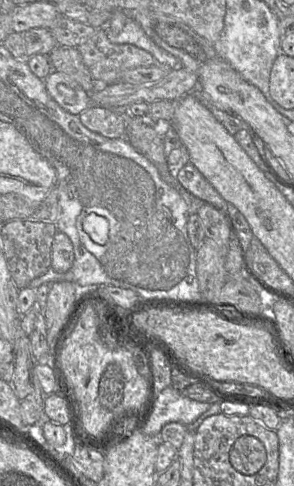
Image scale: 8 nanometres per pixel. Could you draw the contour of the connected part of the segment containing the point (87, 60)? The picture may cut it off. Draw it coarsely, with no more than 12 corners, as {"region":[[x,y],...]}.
{"region":[[105,27],[76,49],[98,85],[157,64],[132,44],[111,43]]}

